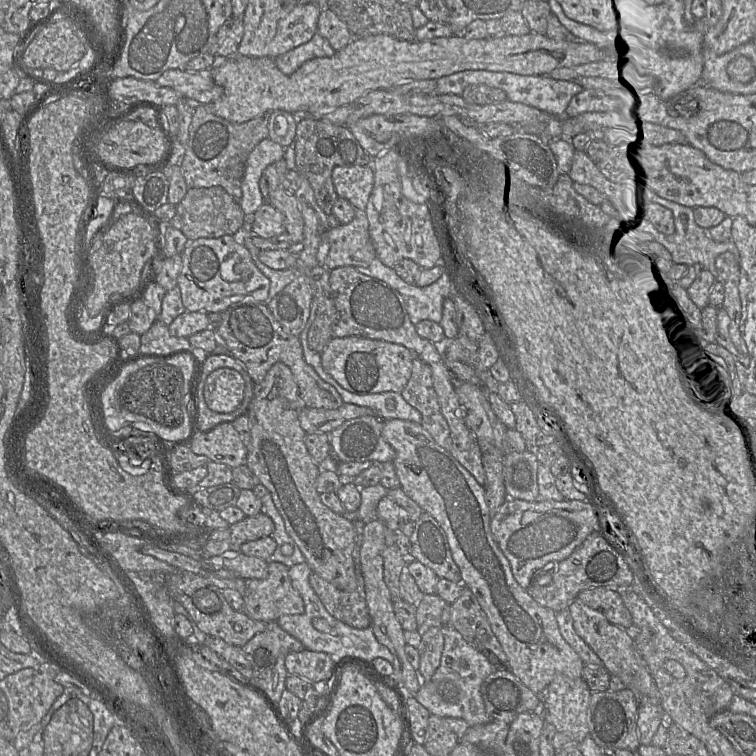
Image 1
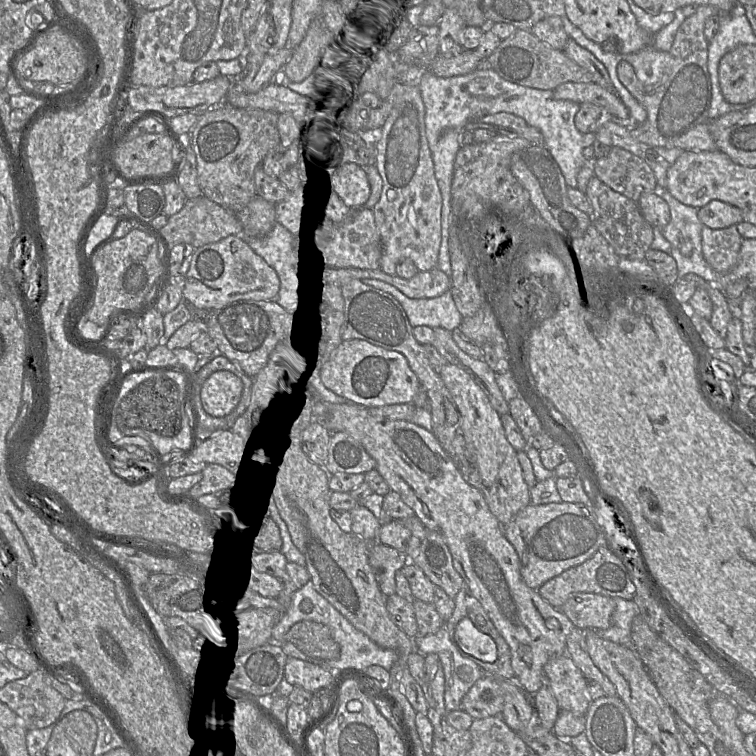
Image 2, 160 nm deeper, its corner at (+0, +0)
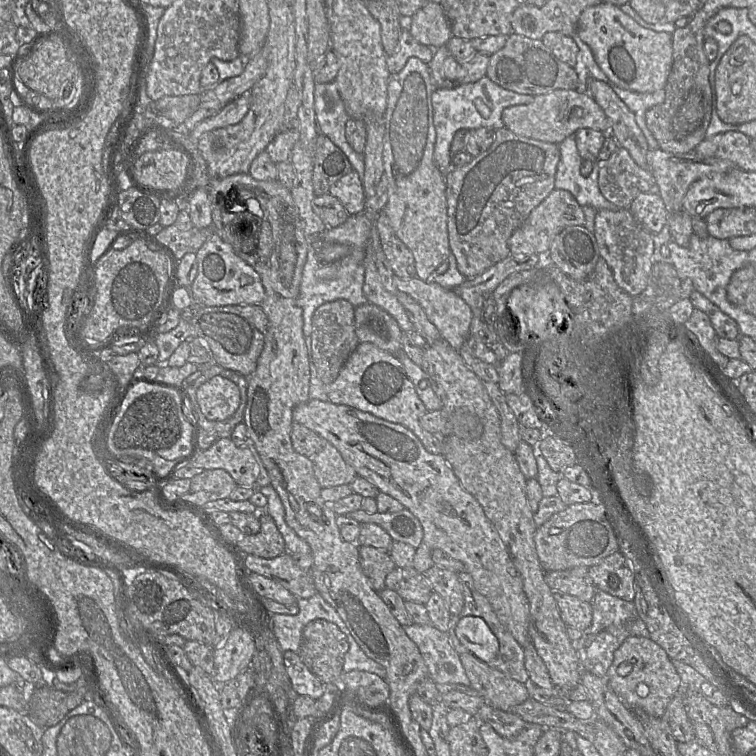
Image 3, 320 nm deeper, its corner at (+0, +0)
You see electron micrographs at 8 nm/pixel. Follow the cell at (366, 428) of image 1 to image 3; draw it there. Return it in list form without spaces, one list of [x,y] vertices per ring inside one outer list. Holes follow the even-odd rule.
[[[329,442],[311,458],[314,474],[322,488],[349,484],[358,476],[340,452]]]

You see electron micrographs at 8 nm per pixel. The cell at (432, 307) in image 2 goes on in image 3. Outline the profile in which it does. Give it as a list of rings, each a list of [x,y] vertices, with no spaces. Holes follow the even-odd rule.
[[[369,246],[369,254],[364,258],[364,285],[363,292],[367,301],[388,312],[398,323],[402,331],[413,329],[403,305],[398,301],[395,295],[388,292],[382,285],[374,262],[374,256]]]

